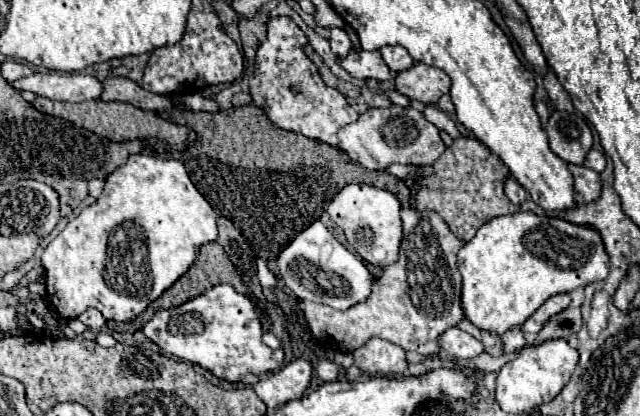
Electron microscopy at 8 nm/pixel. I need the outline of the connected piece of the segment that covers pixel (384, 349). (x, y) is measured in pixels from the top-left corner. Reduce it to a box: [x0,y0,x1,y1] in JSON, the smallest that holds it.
[353,338,407,374]

